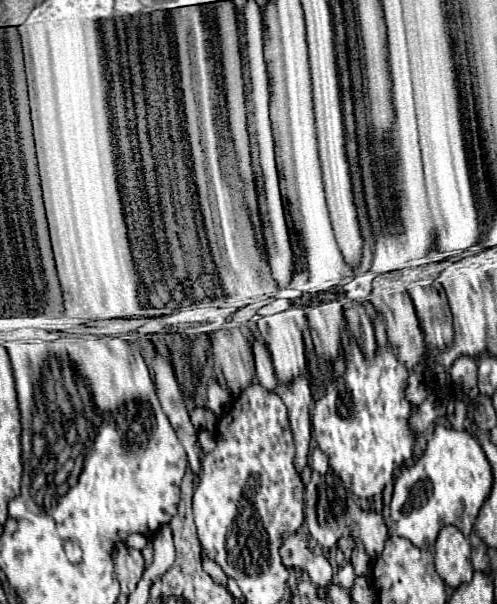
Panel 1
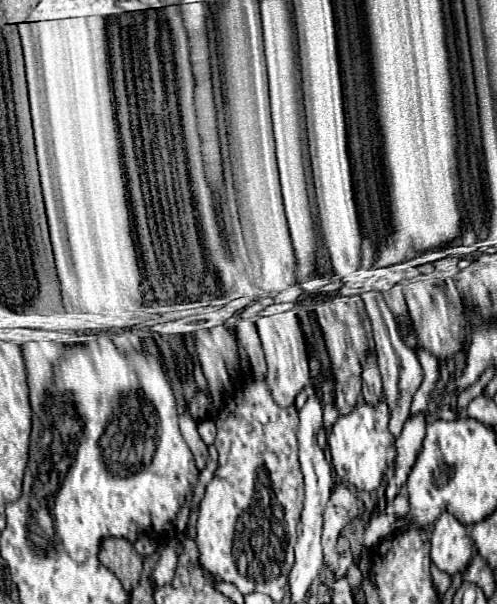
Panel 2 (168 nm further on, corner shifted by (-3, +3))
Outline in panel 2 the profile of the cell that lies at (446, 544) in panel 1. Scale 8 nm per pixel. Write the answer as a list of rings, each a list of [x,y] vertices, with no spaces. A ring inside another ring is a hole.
[[[443,513],[431,529],[431,561],[433,561],[433,565],[449,575],[461,573],[467,569],[467,565],[471,561],[471,549],[473,549],[473,541],[467,537],[465,527],[451,513]]]

